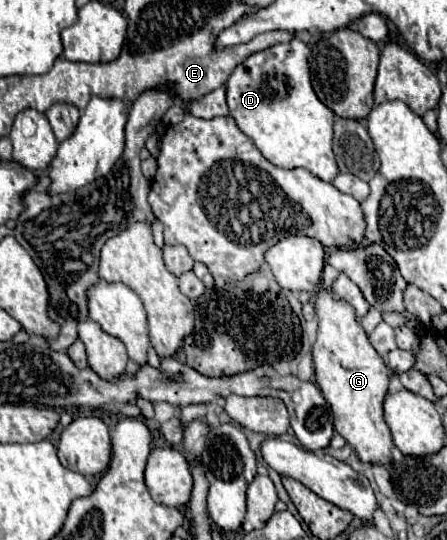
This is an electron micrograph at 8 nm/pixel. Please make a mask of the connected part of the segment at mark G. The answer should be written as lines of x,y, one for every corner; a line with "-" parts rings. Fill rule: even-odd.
322,287
320,291
314,293
314,307
316,307
316,317
318,317
318,337
312,345
314,367
316,367
316,385
320,387
324,399
332,407
334,429
354,447
354,451
358,453
358,457
364,463
388,465
392,461
390,449
394,447
394,441
392,441
390,429
382,417
382,401
388,393
388,373
390,371
386,369
386,365
384,365
382,357
376,353
376,349
370,345
370,341
356,317
356,311
352,309
350,303
346,303
344,299
336,299
330,289

